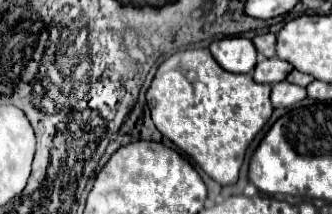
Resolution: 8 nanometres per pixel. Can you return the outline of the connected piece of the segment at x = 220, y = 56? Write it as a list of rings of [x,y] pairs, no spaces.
[[[225,37],[209,45],[215,61],[231,73],[249,73],[257,63],[255,45],[247,37]]]

